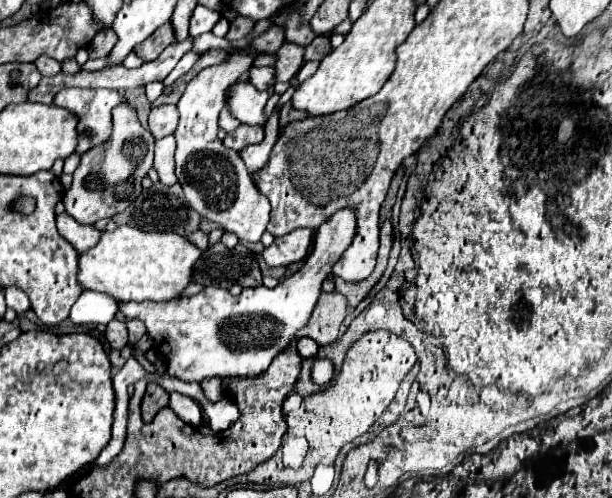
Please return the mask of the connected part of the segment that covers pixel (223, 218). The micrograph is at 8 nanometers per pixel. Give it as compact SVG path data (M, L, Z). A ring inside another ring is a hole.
M233 54L227 64L205 68L195 76L195 80L187 84L181 100L177 102L181 120L175 130L175 162L179 184L183 186L185 198L191 208L195 208L203 218L221 224L223 230L237 234L239 240L259 242L269 222L269 200L253 186L239 154L227 150L217 138L217 118L227 90L231 84L235 84L239 74L249 70L251 64L253 58L245 54Z

